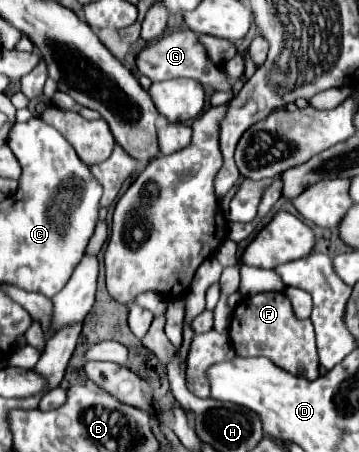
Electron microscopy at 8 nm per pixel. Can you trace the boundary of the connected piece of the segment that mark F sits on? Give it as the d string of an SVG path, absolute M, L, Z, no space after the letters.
M257 293L237 303L231 319L231 343L239 357L267 357L283 371L309 381L319 377L319 359L311 319L297 319L285 293Z

